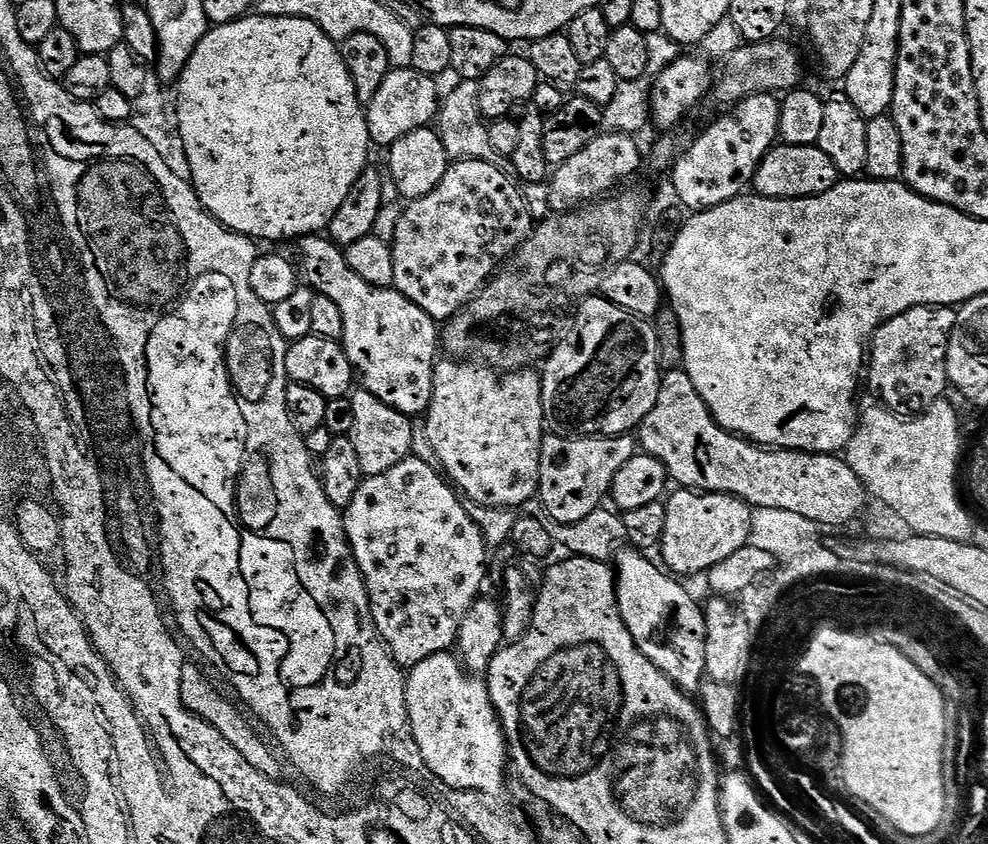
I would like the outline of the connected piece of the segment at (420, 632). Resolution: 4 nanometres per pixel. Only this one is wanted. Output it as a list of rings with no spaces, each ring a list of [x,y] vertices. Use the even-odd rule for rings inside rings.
[[[411,456],[391,467],[390,470],[386,470],[384,474],[365,477],[342,515],[353,558],[356,560],[357,566],[360,567],[361,576],[368,591],[374,626],[384,640],[389,654],[396,659],[396,663],[407,670],[434,654],[449,651],[457,643],[457,632],[463,616],[470,610],[477,597],[481,595],[482,589],[480,587],[484,584],[484,567],[487,566],[488,555],[490,555],[490,549],[484,543],[474,518],[470,518],[465,501],[458,495],[457,489],[436,468],[427,466],[426,462]]]

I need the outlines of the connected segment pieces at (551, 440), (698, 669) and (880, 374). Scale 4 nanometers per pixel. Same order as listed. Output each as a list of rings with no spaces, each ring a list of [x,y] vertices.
[[[548,434],[545,435],[540,451],[540,490],[538,500],[544,503],[544,512],[563,524],[582,522],[586,514],[601,507],[606,497],[611,493],[614,474],[630,462],[630,458],[638,455],[638,440],[635,435],[622,436],[578,436],[575,434]]]
[[[624,546],[614,557],[616,601],[622,622],[626,622],[638,650],[642,650],[644,657],[654,662],[658,670],[665,672],[684,692],[699,693],[706,679],[706,622],[703,607],[699,603],[696,605],[695,598],[680,585],[683,583],[675,575],[669,574],[655,559],[652,561],[648,556],[651,555],[641,549]]]
[[[923,304],[885,320],[880,325],[880,329],[872,336],[870,355],[866,360],[866,388],[869,388],[880,399],[877,401],[883,402],[892,410],[920,414],[942,399],[945,395],[944,391],[949,391],[950,388],[946,370],[946,354],[950,346],[950,334],[956,325],[956,313],[957,309],[952,306]]]

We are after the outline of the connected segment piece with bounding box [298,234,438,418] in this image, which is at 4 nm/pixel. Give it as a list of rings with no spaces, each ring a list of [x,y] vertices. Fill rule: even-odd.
[[[313,234],[303,237],[299,244],[298,272],[303,283],[330,298],[342,314],[344,353],[350,358],[359,387],[406,417],[423,417],[432,401],[432,379],[438,363],[437,321],[418,310],[395,287],[370,286],[370,282],[354,274],[341,245],[333,244],[331,239]]]

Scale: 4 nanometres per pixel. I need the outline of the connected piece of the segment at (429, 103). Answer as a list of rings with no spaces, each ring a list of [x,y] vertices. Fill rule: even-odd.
[[[410,66],[393,67],[392,71],[386,74],[386,82],[382,82],[378,94],[374,94],[372,101],[366,105],[368,133],[373,145],[390,146],[398,142],[398,138],[406,138],[410,130],[429,127],[440,111],[442,99],[442,92],[436,89],[436,84],[433,77]]]

